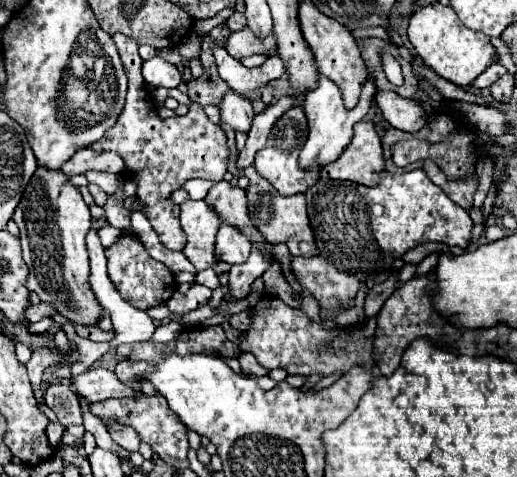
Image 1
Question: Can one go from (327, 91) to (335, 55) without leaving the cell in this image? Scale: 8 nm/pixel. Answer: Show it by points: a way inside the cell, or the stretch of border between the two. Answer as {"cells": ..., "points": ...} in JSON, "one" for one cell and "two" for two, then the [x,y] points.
{"cells":"two","points":[[321,74],[331,79],[340,88],[344,105],[348,109],[356,107],[364,85],[368,81],[369,76],[372,75]]}

